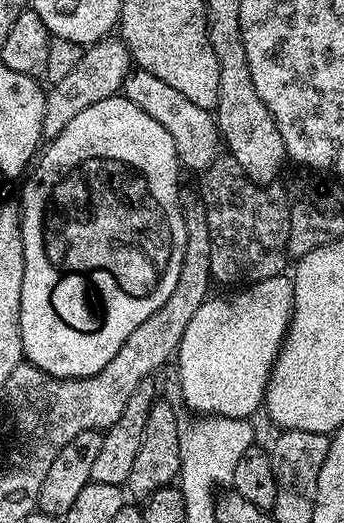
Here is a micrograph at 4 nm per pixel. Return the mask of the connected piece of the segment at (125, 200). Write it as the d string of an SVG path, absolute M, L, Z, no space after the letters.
M122 96L89 104L46 146L34 163L35 171L34 166L30 171L31 179L23 186L23 199L17 202L25 244L23 356L54 378L88 378L121 352L121 344L160 310L177 288L188 227L179 211L181 163L173 136L149 112L141 112L137 104Z

